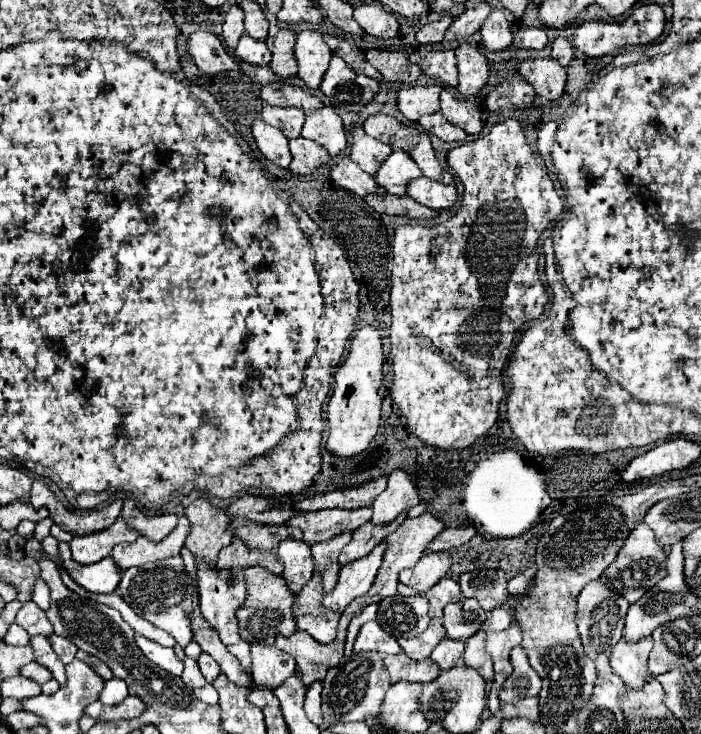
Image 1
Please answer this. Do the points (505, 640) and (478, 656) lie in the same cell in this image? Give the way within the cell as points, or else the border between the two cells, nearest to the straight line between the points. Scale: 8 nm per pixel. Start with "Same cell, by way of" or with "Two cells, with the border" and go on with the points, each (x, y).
Two cells, with the border (487, 633), (487, 650), (491, 655), (494, 670), (492, 684), (490, 687), (488, 687)

